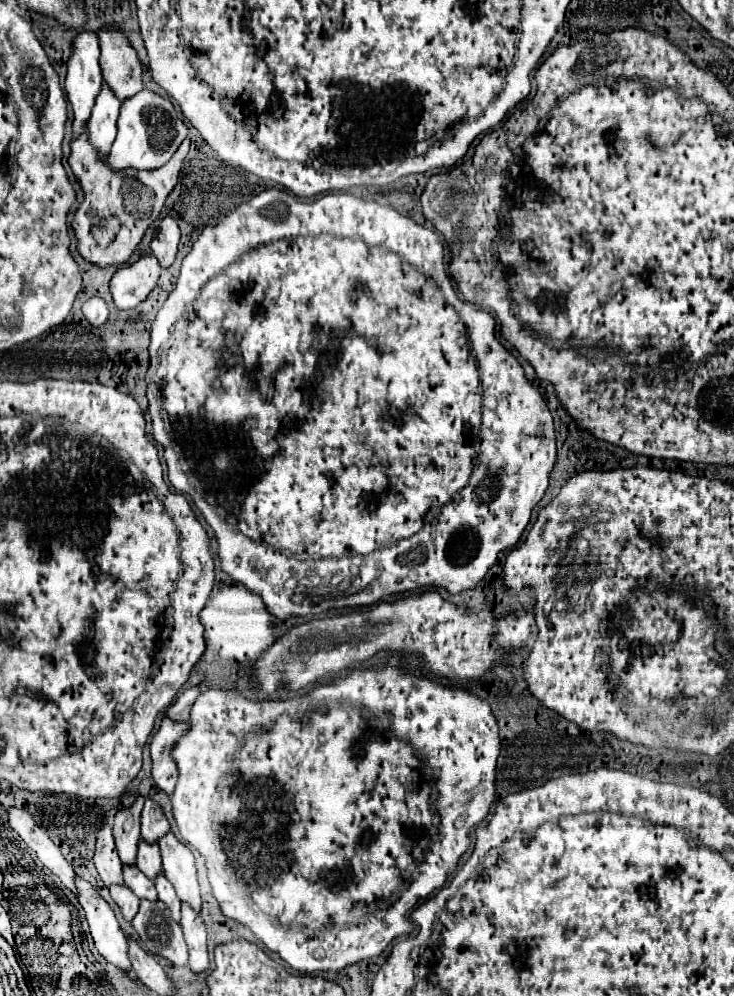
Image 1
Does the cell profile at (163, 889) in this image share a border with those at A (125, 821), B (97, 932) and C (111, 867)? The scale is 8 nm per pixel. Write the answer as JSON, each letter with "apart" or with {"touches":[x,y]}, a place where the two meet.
{"A":"apart","B":"apart","C":"apart"}

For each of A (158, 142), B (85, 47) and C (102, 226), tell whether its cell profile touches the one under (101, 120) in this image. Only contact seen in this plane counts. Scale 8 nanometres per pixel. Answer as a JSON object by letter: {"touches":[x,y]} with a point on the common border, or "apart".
{"A":{"touches":[116,133]},"B":{"touches":[93,106]},"C":{"touches":[94,148]}}

